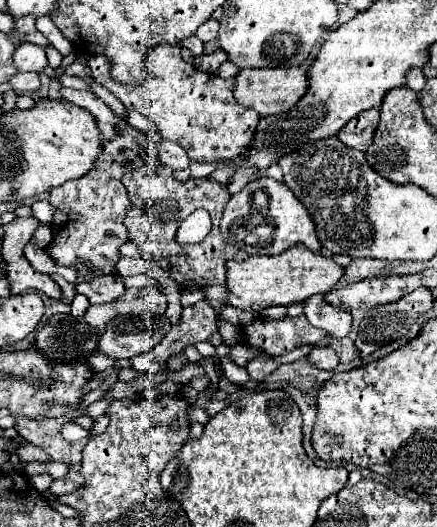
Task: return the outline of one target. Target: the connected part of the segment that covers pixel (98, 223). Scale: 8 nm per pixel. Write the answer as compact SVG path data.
M61 87L61 97L87 109L95 117L103 135L103 153L99 155L93 171L89 171L81 179L67 181L51 189L49 203L55 207L55 215L49 223L53 241L49 243L47 251L55 265L77 267L79 263L85 263L91 269L91 279L97 279L115 273L115 265L121 257L119 247L129 241L129 233L123 225L123 219L131 207L131 201L121 179L127 171L145 165L139 151L149 153L153 145L147 141L145 133L131 127L125 119L117 117L115 111L105 105L103 99L99 99L93 91Z

